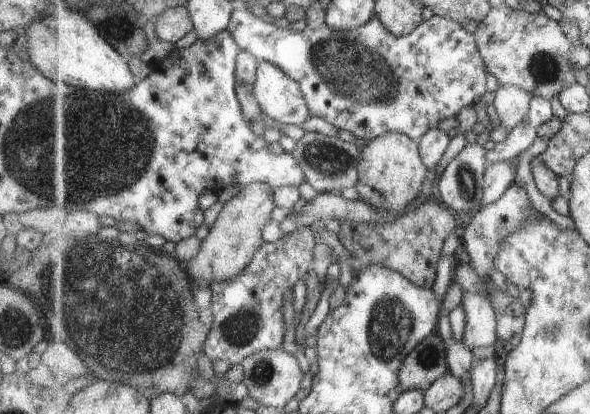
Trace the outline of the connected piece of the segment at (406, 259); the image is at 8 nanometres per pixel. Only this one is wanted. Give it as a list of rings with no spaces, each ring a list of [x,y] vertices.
[[[430,199],[413,212],[392,220],[370,223],[341,220],[337,234],[339,242],[349,253],[353,272],[378,263],[402,273],[418,287],[432,287],[442,247],[458,225],[455,212],[444,206]]]

